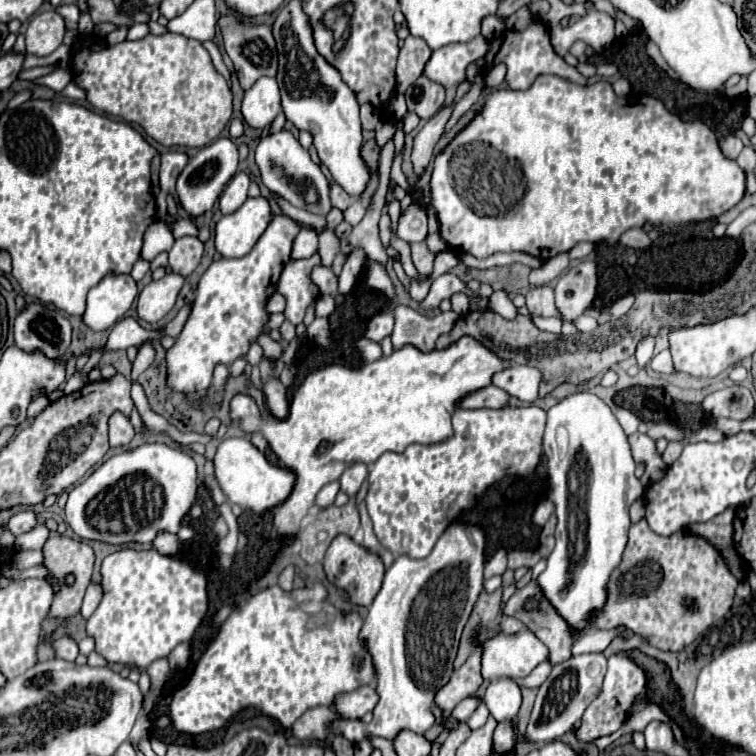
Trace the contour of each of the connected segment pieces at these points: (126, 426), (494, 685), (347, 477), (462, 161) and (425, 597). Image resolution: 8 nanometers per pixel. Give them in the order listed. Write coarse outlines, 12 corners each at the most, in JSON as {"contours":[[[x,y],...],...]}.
{"contours":[[[111,414],[109,444],[125,446],[135,430],[125,414]],[[513,678],[489,682],[483,702],[495,720],[513,720],[521,688]],[[365,464],[349,466],[341,476],[341,490],[357,496],[367,480]],[[493,90],[435,156],[457,252],[549,260],[731,210],[703,122]],[[453,522],[399,556],[369,606],[373,720],[423,734],[483,590],[485,530]]]}

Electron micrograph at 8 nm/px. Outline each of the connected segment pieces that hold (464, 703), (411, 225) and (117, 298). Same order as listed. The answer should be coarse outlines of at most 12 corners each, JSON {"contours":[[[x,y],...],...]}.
{"contours":[[[467,696],[455,706],[451,718],[467,722],[481,700]],[[417,204],[399,218],[397,238],[427,238],[427,214]],[[107,274],[87,296],[93,330],[119,322],[137,298],[131,274]]]}

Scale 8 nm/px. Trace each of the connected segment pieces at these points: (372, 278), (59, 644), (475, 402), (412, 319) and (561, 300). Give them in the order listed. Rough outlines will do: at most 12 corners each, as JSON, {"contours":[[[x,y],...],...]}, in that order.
{"contours":[[[367,260],[367,284],[375,290],[395,296],[385,268]],[[69,634],[53,642],[55,658],[73,660],[79,654],[75,638]],[[497,386],[469,394],[459,408],[503,410],[509,394]],[[443,300],[441,314],[427,318],[395,308],[393,348],[413,344],[433,350],[437,336],[459,318]],[[583,260],[555,286],[561,322],[575,322],[597,296],[597,266]]]}

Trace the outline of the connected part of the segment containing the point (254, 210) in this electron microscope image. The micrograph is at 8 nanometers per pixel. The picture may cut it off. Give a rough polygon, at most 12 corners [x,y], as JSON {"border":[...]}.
{"border":[[247,198],[215,226],[223,258],[245,256],[271,220],[265,198]]}

